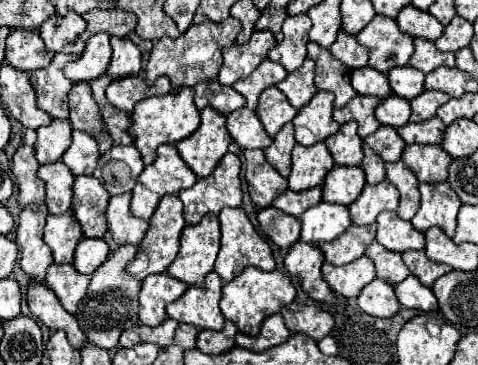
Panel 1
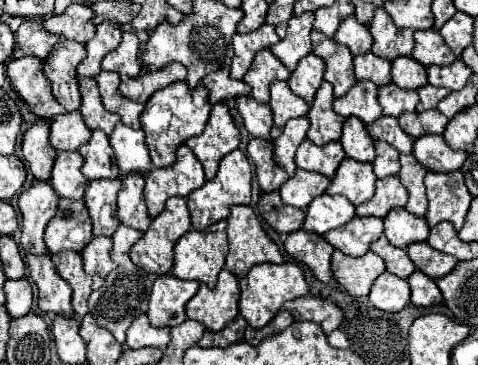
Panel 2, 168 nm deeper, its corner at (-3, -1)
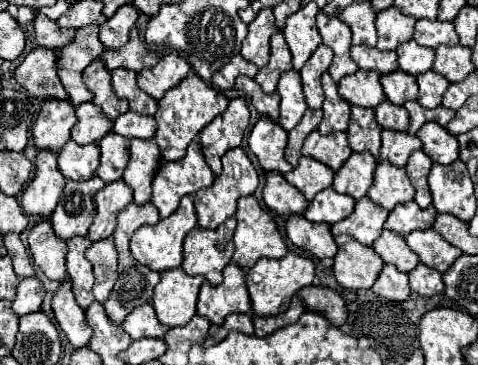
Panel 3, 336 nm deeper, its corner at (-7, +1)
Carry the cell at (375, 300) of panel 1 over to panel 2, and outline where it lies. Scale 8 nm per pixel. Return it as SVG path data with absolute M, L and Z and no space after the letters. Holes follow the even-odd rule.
M386 271L374 281L368 299L374 307L396 313L396 311L404 309L406 303L410 301L410 287L404 279L398 279L396 275L390 275Z

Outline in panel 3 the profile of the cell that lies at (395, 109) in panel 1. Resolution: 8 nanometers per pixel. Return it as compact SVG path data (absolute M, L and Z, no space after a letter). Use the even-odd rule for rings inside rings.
M394 71L388 75L382 75L380 79L386 99L394 105L404 105L406 101L418 101L418 87L416 77L404 75L404 71Z

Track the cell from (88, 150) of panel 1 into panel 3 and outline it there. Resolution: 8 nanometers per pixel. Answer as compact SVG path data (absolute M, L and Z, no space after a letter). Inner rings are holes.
M114 131L106 133L100 141L100 165L96 175L100 179L104 179L104 183L110 181L118 181L122 179L124 167L128 165L128 139L124 139L122 135L116 135Z

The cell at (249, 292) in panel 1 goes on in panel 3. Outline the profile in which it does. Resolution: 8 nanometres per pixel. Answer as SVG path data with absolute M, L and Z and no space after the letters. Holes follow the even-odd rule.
M288 253L282 259L258 259L258 263L246 273L246 285L252 301L252 315L274 317L288 309L288 303L296 291L312 285L314 263L298 253Z

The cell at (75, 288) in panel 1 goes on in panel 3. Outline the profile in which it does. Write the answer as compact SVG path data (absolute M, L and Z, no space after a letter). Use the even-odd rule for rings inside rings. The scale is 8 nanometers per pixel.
M76 237L68 239L68 255L66 255L66 267L72 283L72 293L82 309L88 309L94 303L92 285L94 285L94 273L92 263L86 259L86 249L90 247L90 239Z

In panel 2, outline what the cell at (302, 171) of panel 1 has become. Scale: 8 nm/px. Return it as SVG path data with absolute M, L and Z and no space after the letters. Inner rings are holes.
M304 139L296 151L296 165L300 169L332 177L344 157L346 155L340 141L332 141L328 145L314 145L312 141Z

